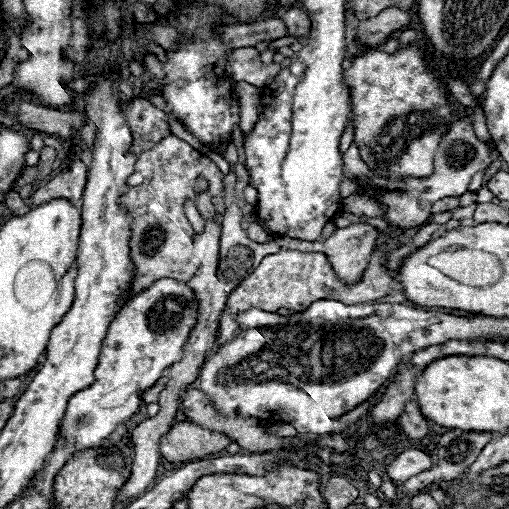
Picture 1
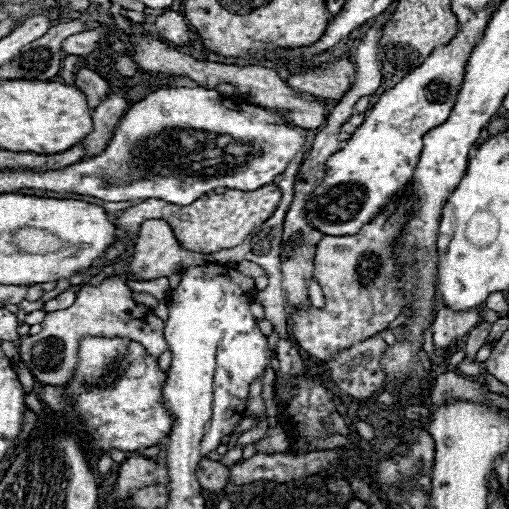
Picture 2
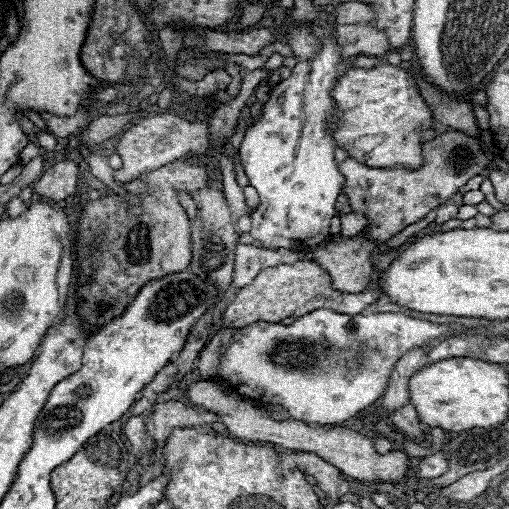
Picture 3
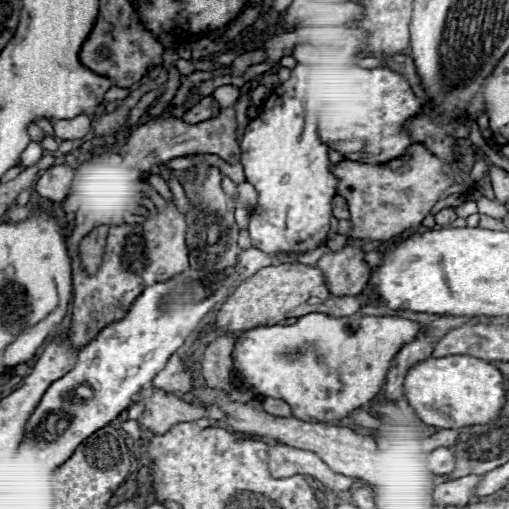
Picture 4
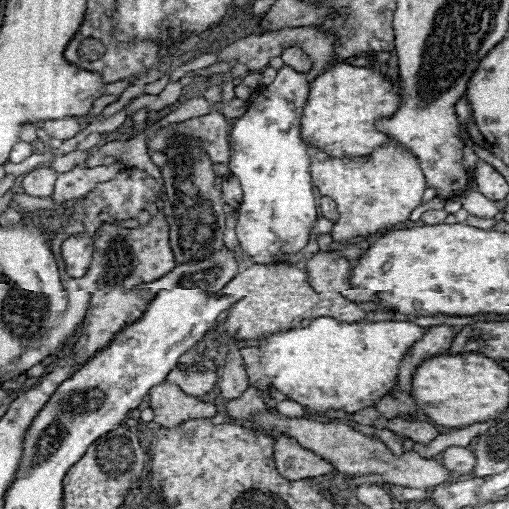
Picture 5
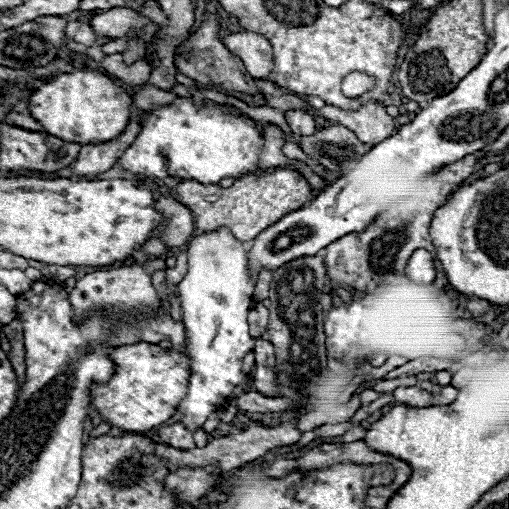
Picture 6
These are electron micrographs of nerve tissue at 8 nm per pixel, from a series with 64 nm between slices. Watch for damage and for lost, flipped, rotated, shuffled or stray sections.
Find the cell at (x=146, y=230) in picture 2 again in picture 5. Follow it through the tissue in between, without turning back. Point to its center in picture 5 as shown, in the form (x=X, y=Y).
(x=330, y=274)

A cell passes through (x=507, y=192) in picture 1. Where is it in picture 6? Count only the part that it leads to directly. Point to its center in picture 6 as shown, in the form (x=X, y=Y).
(x=0, y=304)

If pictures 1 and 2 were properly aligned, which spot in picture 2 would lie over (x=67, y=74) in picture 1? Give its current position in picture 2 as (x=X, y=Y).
(x=439, y=424)

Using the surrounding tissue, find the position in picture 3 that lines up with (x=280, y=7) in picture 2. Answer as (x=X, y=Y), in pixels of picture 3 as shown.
(x=224, y=501)

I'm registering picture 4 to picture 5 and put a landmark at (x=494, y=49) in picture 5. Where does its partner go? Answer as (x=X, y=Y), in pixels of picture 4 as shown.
(x=507, y=51)

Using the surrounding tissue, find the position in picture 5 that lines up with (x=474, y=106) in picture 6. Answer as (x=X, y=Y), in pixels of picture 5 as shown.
(x=65, y=428)

